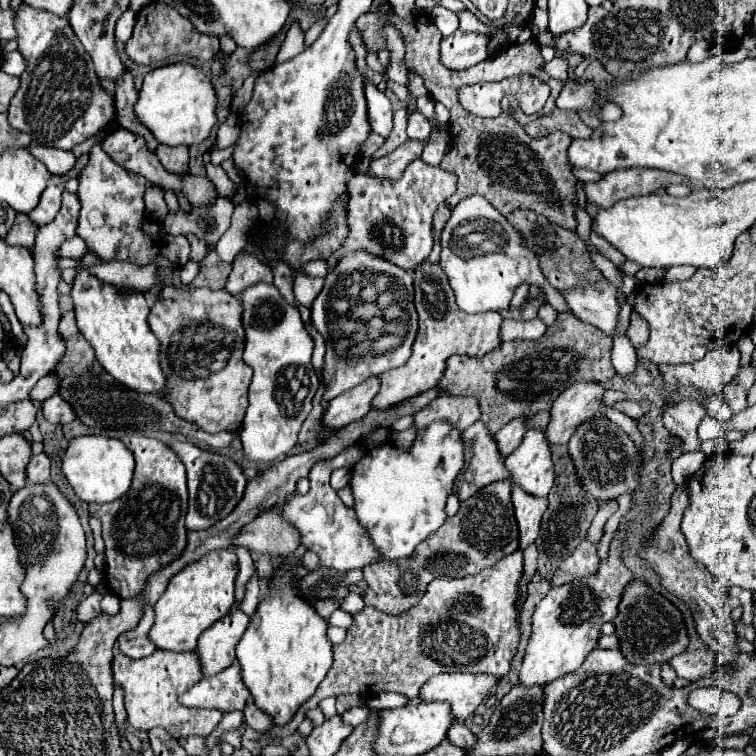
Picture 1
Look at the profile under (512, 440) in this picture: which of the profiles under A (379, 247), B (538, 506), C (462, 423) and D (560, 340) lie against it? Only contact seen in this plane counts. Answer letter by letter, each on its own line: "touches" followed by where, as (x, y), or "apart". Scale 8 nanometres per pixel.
A: apart
B: apart
C: apart
D: touches (509, 422)

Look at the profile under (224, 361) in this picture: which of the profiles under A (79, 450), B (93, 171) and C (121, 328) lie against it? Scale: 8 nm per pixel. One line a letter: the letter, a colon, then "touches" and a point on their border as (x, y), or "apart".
A: apart
B: touches (165, 286)
C: touches (159, 352)

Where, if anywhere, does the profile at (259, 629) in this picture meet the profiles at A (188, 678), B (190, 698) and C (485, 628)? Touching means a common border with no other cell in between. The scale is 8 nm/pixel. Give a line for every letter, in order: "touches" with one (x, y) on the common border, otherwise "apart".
A: apart
B: touches (243, 682)
C: touches (316, 689)

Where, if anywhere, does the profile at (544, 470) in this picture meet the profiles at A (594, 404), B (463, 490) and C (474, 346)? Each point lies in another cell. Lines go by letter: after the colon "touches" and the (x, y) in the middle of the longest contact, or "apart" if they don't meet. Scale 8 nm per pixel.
A: touches (546, 438)
B: touches (505, 468)
C: apart

